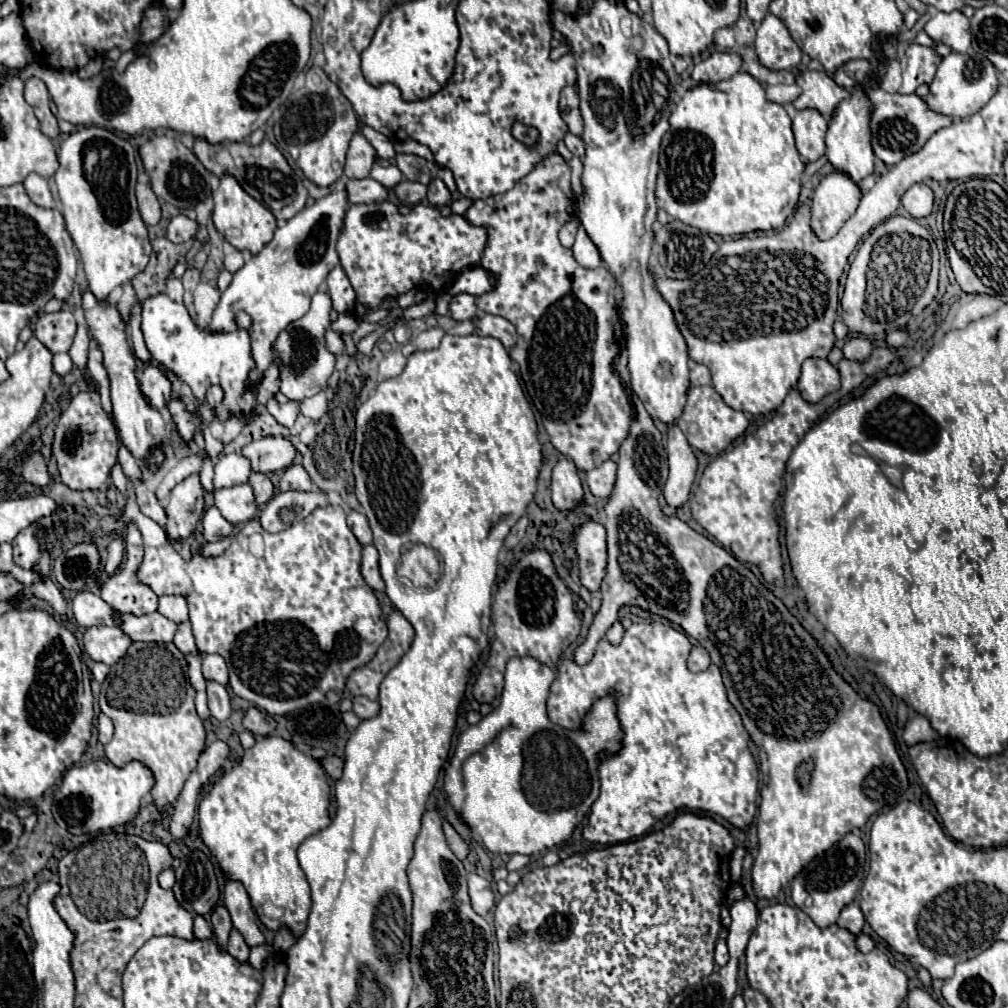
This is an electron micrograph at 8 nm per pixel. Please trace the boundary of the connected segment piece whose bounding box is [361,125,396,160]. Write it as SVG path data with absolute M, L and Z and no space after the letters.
M363 125L361 132L370 144L372 144L379 158L390 160L396 156L393 142L389 138L386 138L382 133L376 132L366 125Z

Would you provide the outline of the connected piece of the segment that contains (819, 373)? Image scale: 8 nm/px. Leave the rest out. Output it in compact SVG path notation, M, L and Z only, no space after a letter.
M808 358L802 364L798 390L806 402L820 402L820 398L836 392L838 388L840 388L840 372L828 360Z

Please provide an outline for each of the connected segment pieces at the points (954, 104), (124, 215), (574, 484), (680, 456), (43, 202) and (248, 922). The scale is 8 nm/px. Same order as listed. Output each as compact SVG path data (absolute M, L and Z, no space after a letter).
M952 52L950 56L942 58L924 102L928 104L932 112L938 112L938 114L944 114L956 120L956 118L968 118L976 114L978 110L982 110L986 102L996 94L996 90L998 90L998 78L988 58L980 54L968 56L968 54Z
M90 126L72 132L62 142L58 160L60 160L60 168L54 174L54 180L60 198L60 210L68 234L78 250L80 264L88 282L88 292L92 292L98 302L104 302L116 286L122 286L124 282L130 282L136 274L140 274L152 254L148 226L140 218L140 210L136 202L136 176L138 176L136 152L128 140L116 136L114 132L106 128Z
M560 460L552 472L552 502L556 510L568 512L584 502L584 488L574 462Z
M676 424L668 426L666 452L670 462L670 476L664 486L664 498L668 506L678 508L688 500L696 474L696 456Z
M30 174L24 182L26 186L26 192L30 196L30 200L42 208L58 208L58 202L56 202L56 196L52 194L52 188L50 188L50 182L38 174Z
M228 880L226 888L224 888L224 904L230 912L232 926L244 936L244 942L248 946L266 944L266 938L256 924L256 914L252 910L252 904L250 904L250 898L248 898L244 886Z

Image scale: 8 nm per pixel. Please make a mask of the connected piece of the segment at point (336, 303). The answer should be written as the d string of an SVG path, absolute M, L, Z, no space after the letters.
M336 266L328 278L326 278L326 286L328 286L328 294L332 298L332 306L336 312L346 312L354 308L356 302L356 294L350 286L350 280L346 278L344 270L340 266Z

